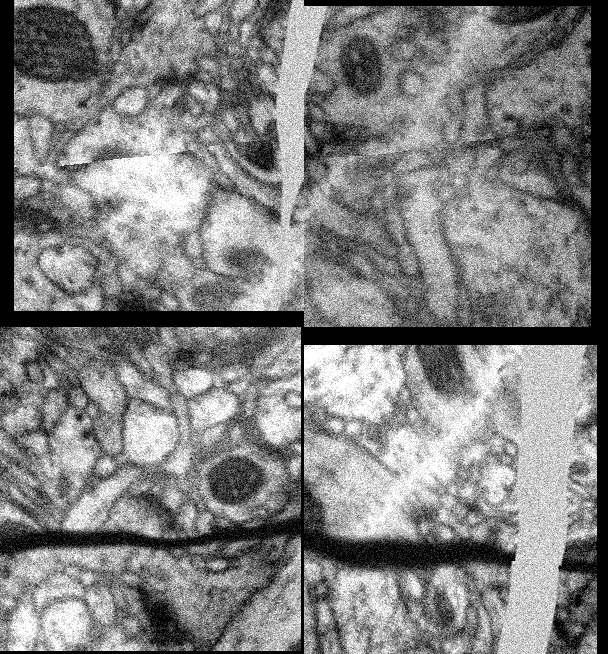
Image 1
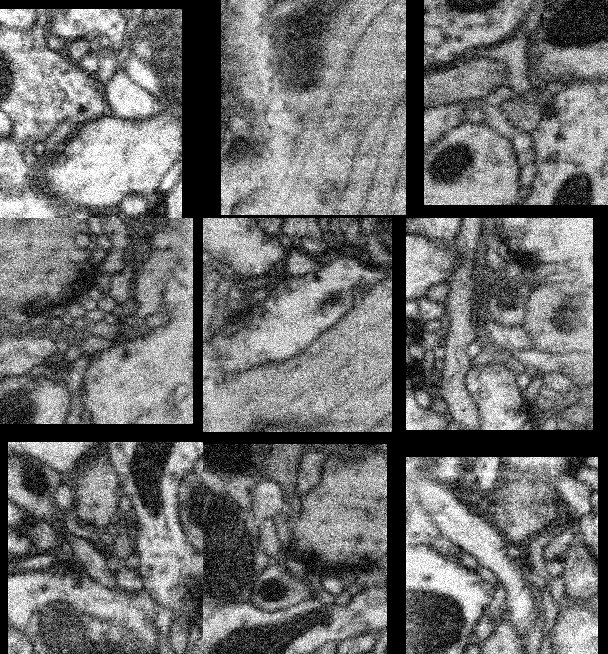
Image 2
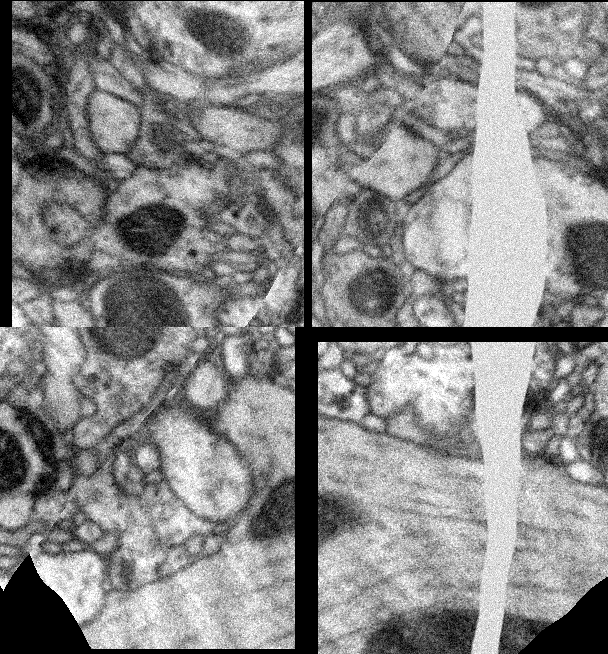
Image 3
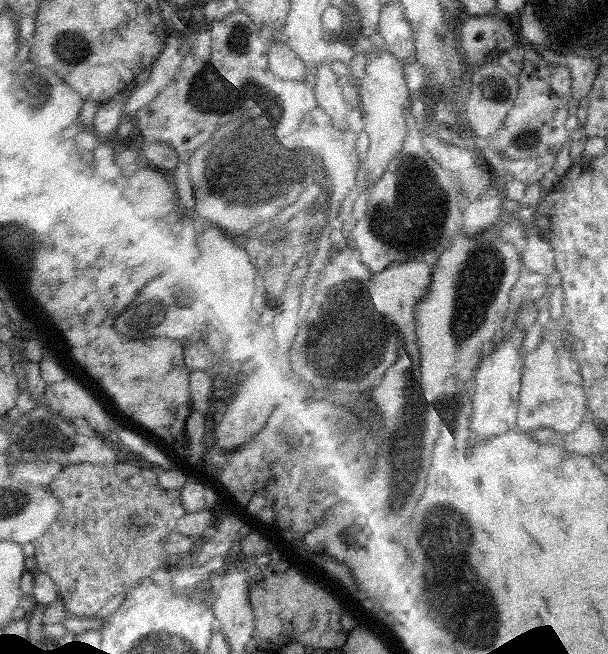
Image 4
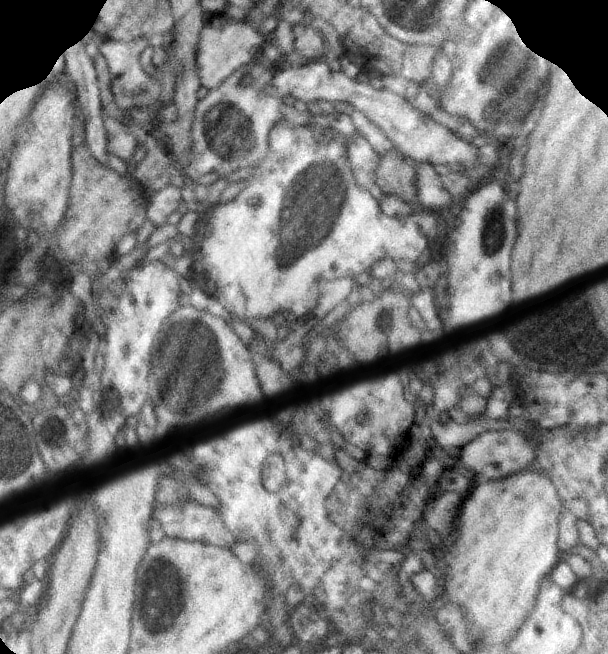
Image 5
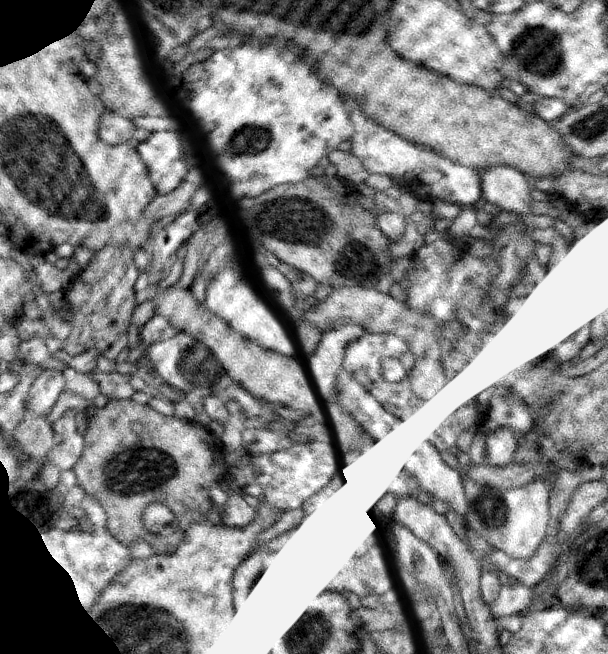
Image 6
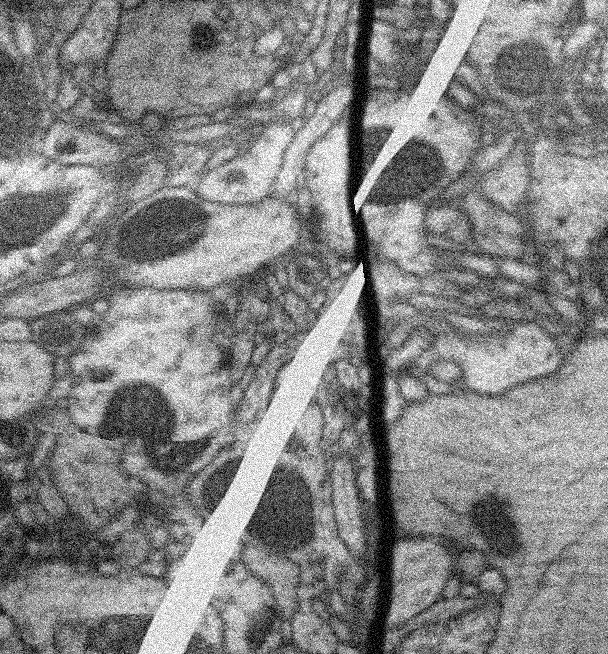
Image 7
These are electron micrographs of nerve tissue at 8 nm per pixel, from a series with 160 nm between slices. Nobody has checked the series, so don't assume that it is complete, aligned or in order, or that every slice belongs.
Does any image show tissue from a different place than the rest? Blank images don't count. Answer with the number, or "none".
4

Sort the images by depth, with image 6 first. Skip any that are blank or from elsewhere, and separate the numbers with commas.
6, 1, 3, 7, 2, 5

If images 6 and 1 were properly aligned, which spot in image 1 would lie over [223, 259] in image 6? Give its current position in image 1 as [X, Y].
[169, 194]

